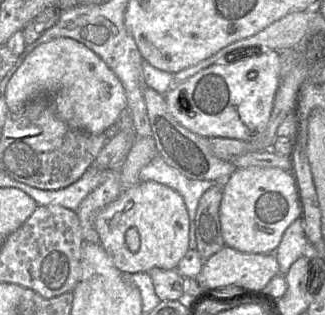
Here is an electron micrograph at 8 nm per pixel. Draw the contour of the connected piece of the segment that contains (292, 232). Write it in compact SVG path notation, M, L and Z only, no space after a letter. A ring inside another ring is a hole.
M299 218L285 230L274 255L279 264L279 272L284 276L299 257L308 255L308 241L304 231L304 222Z

